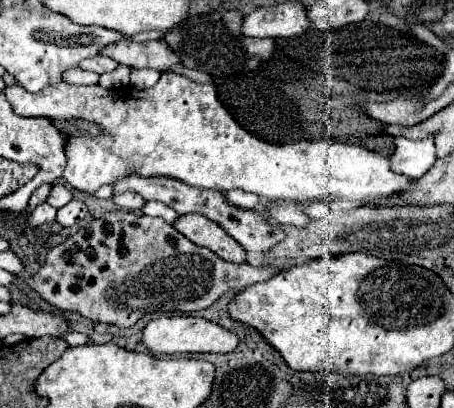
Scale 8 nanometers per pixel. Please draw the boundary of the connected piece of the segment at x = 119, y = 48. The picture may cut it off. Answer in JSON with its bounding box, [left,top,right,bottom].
[99,39,179,71]

